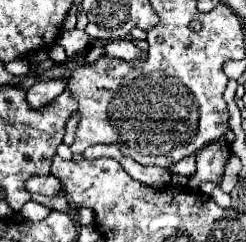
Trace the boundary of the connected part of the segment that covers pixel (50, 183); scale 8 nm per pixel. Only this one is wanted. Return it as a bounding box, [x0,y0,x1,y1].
[26,175,62,197]

